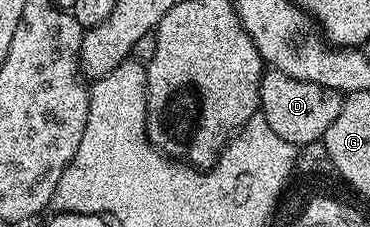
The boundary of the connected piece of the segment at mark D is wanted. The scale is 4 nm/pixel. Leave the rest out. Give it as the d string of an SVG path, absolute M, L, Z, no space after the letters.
M273 69L262 72L260 85L260 113L272 125L272 133L284 137L284 141L301 145L321 140L322 134L340 117L343 92L328 89L324 85L316 85L312 81L296 81L296 77L288 77Z

